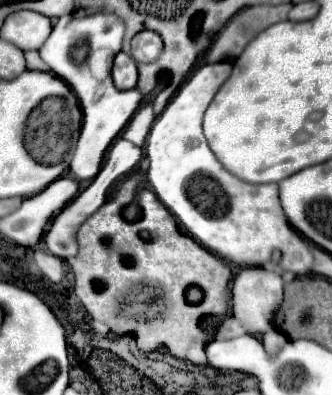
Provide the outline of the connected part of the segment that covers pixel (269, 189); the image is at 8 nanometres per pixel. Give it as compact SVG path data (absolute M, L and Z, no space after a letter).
M210 63L194 69L180 85L148 133L148 181L184 231L224 261L238 267L264 267L272 261L274 251L280 251L278 265L296 277L306 277L312 273L312 251L290 227L278 201L278 183L252 185L240 181L220 165L202 133L202 117L230 73L232 63Z

